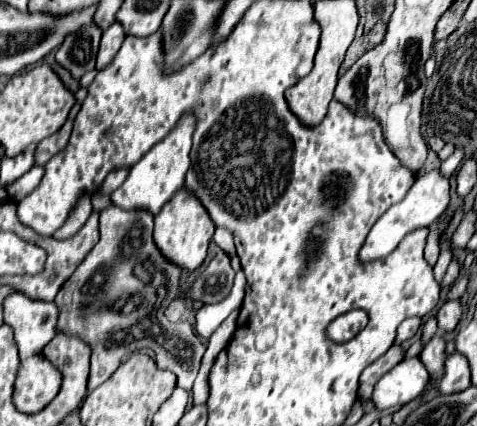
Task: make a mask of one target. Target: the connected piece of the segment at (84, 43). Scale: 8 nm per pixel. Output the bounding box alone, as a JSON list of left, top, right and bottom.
[55,21,103,79]

